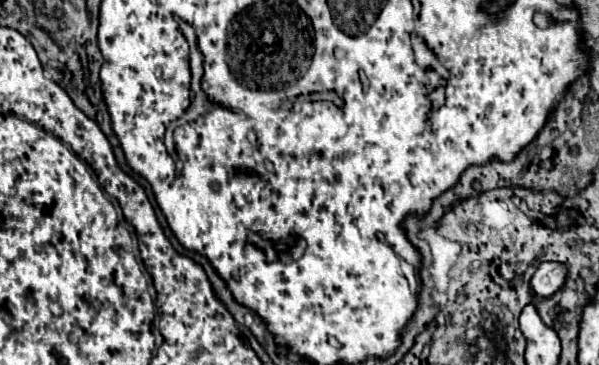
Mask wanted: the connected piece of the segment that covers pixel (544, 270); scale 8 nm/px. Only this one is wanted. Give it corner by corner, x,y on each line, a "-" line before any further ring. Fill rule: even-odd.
544,261
538,265
530,289
536,299
550,299
562,285
568,275
568,267
558,261

